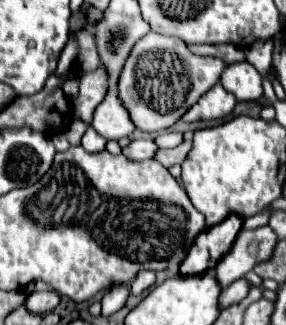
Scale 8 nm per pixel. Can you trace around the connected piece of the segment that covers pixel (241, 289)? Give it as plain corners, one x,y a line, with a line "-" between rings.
242,277
238,281
234,281
232,285
228,285
228,289
222,289
222,295
220,295
220,307
226,309
230,307
232,303
238,303
242,301
250,291
250,283

